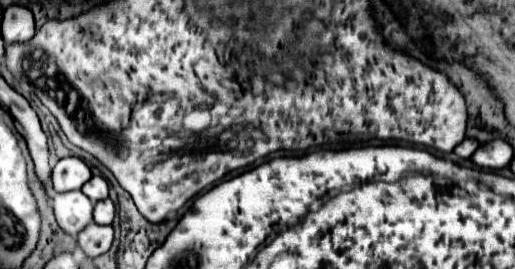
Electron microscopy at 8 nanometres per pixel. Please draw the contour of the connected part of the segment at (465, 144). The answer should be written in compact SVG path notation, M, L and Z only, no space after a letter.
M465 138L459 146L455 146L453 152L455 152L459 158L471 158L471 154L477 150L477 146L479 146L477 140L469 140L469 138Z

